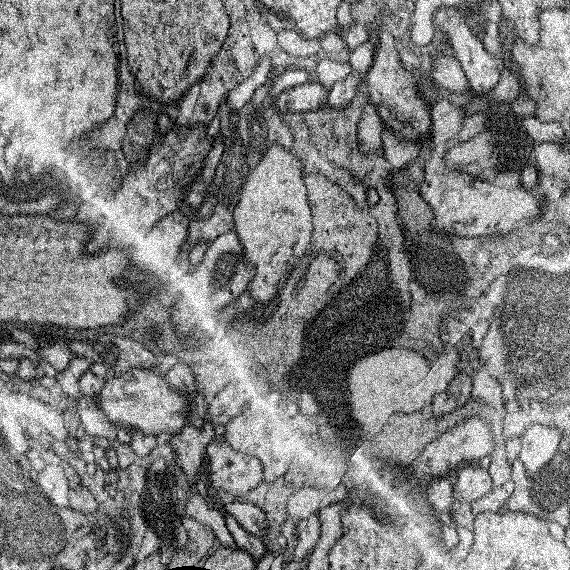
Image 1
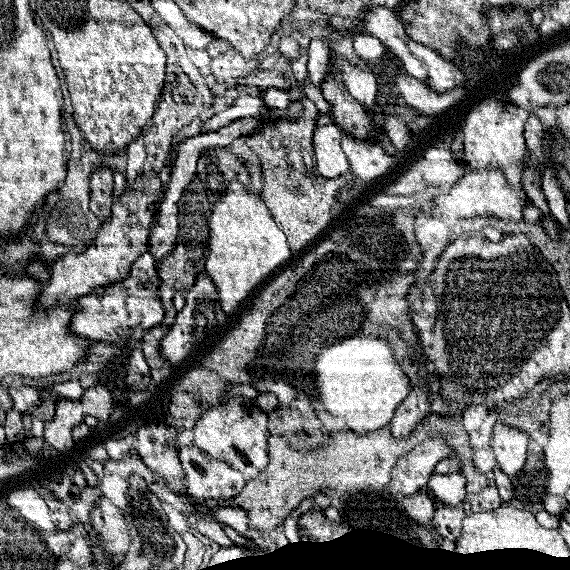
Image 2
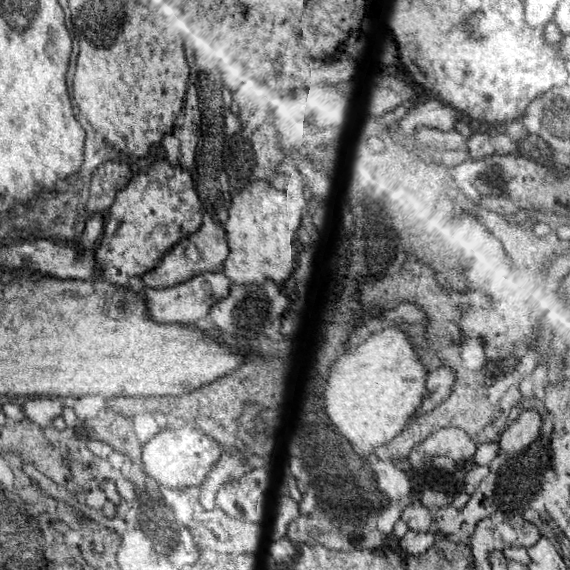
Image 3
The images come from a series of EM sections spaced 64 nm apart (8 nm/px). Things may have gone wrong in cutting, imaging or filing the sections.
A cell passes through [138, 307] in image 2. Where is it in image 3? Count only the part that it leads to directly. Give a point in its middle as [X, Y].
[185, 304]

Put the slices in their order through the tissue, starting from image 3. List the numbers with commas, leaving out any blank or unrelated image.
3, 1, 2

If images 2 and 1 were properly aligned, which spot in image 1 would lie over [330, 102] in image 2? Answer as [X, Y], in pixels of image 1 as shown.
[378, 88]

